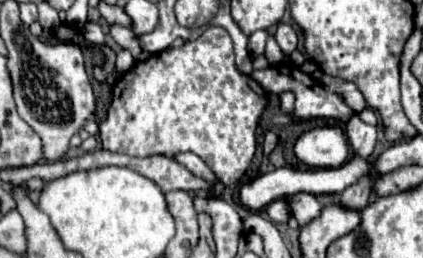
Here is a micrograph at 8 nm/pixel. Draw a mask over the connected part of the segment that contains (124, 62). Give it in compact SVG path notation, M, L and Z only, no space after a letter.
M122 50L122 52L116 56L116 66L114 66L116 78L120 78L120 76L124 76L128 70L132 70L132 66L134 66L132 54L130 54L128 50Z

